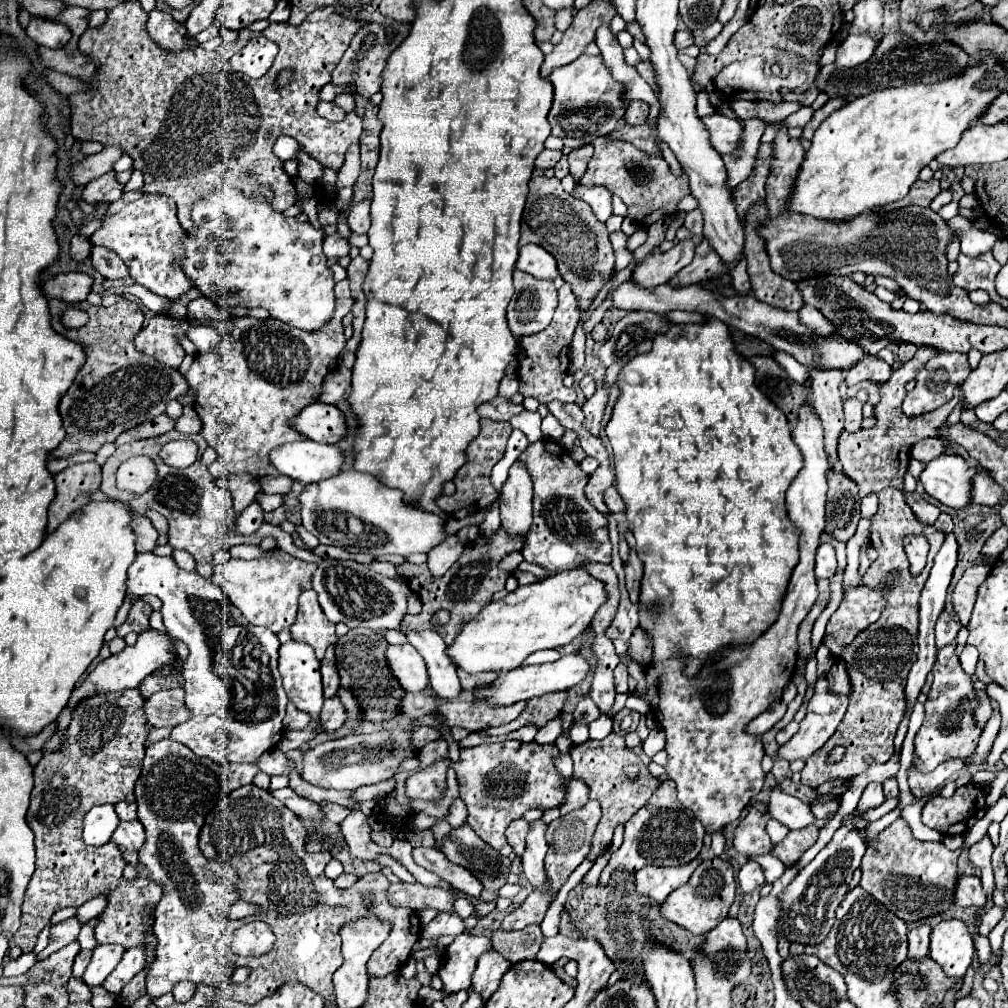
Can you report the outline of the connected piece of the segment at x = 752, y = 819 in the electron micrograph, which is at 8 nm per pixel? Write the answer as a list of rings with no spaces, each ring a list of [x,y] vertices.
[[[756,801],[742,823],[734,829],[734,849],[744,857],[768,855],[772,851],[772,841],[766,831],[770,811],[766,803]]]

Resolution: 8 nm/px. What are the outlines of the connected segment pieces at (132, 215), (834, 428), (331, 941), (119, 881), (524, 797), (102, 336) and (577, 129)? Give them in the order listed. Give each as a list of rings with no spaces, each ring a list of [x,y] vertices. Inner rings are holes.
[[[144,195],[142,199],[126,205],[120,213],[108,217],[92,236],[76,235],[70,241],[70,253],[76,261],[90,257],[92,245],[104,246],[120,255],[130,269],[130,277],[146,289],[162,297],[182,297],[192,289],[192,281],[182,271],[186,231],[176,219],[176,203],[168,195]]]
[[[810,367],[810,403],[814,405],[818,417],[824,425],[826,435],[826,451],[834,467],[838,467],[836,459],[836,441],[840,431],[844,429],[844,401],[840,397],[840,383],[844,381],[842,369],[824,369],[824,367]]]
[[[254,783],[250,785],[242,785],[236,791],[232,791],[230,795],[226,795],[206,817],[206,825],[202,827],[200,833],[200,851],[208,861],[222,861],[222,863],[230,863],[236,873],[238,873],[238,893],[240,899],[254,903],[258,909],[258,913],[238,919],[238,923],[248,923],[248,921],[266,921],[270,923],[270,927],[274,927],[276,933],[276,945],[270,953],[262,955],[262,957],[236,957],[234,963],[238,967],[250,967],[250,975],[244,983],[232,983],[228,987],[222,989],[222,995],[226,995],[228,999],[234,1001],[244,1001],[244,1003],[256,1003],[260,999],[264,999],[266,995],[272,995],[284,981],[304,981],[306,985],[310,985],[310,989],[314,989],[316,993],[320,993],[324,999],[334,997],[334,989],[332,989],[332,973],[342,965],[342,953],[340,953],[340,929],[344,923],[362,919],[364,913],[374,913],[378,915],[378,919],[386,921],[392,925],[388,939],[382,943],[382,947],[378,947],[378,951],[372,953],[370,963],[368,963],[368,975],[372,977],[382,977],[382,975],[390,975],[398,969],[402,969],[406,965],[406,961],[410,959],[410,951],[414,947],[414,943],[418,943],[420,939],[420,917],[416,911],[412,909],[404,909],[404,907],[392,907],[386,899],[386,887],[388,887],[388,879],[380,873],[368,873],[364,877],[360,877],[352,887],[348,889],[338,889],[334,885],[332,879],[328,879],[324,875],[324,867],[330,861],[330,855],[326,851],[322,853],[308,853],[306,851],[306,841],[310,839],[308,827],[282,803],[278,801],[270,791],[256,787]],[[364,897],[372,899],[372,907],[364,907]]]
[[[124,689],[116,693],[94,693],[92,697],[82,699],[74,709],[72,709],[72,721],[64,729],[60,751],[44,751],[40,763],[34,767],[34,789],[30,797],[30,809],[28,809],[28,825],[36,835],[36,871],[28,883],[26,895],[24,895],[24,905],[22,905],[22,925],[10,939],[10,947],[18,945],[24,953],[32,951],[38,939],[38,933],[50,923],[50,917],[62,909],[62,907],[80,907],[88,899],[96,897],[98,893],[108,895],[108,905],[102,919],[95,929],[95,937],[98,943],[120,943],[122,947],[132,947],[140,945],[146,941],[146,959],[152,959],[154,951],[154,935],[150,933],[146,939],[146,931],[152,929],[152,917],[142,917],[144,907],[156,907],[158,899],[162,897],[162,887],[154,881],[148,879],[136,879],[136,881],[126,881],[122,877],[124,871],[124,857],[116,844],[107,844],[96,847],[88,847],[82,841],[82,819],[86,811],[90,811],[94,805],[102,803],[120,803],[120,801],[134,801],[134,785],[136,779],[140,777],[140,767],[142,759],[146,753],[146,739],[148,733],[154,729],[146,721],[144,713],[144,703],[146,699],[142,697],[140,689]]]
[[[508,739],[504,743],[484,743],[484,745],[476,745],[476,747],[464,747],[460,751],[458,761],[448,759],[450,765],[458,773],[460,797],[468,807],[468,825],[476,831],[476,835],[480,835],[482,841],[486,841],[498,853],[508,857],[512,853],[512,847],[506,841],[504,831],[514,819],[520,819],[530,809],[542,809],[544,811],[544,809],[560,807],[566,789],[564,789],[564,781],[562,781],[556,765],[554,765],[554,759],[558,759],[558,757],[560,757],[560,751],[556,745],[540,745],[536,741],[522,743],[522,741]]]
[[[122,299],[110,307],[96,307],[88,301],[72,305],[80,305],[80,309],[88,313],[88,323],[80,329],[70,329],[60,321],[58,329],[62,327],[62,335],[84,345],[86,365],[60,401],[66,437],[52,451],[54,457],[68,457],[78,451],[96,453],[104,443],[114,441],[126,429],[164,413],[172,399],[188,391],[188,383],[178,369],[166,367],[154,357],[136,351],[134,337],[144,321],[144,313],[136,303]]]
[[[580,55],[578,61],[572,61],[566,67],[558,67],[550,73],[548,77],[554,85],[554,105],[550,109],[548,121],[552,125],[552,135],[560,137],[564,141],[566,147],[570,149],[578,149],[586,143],[592,143],[598,135],[608,135],[616,129],[618,119],[624,115],[624,103],[622,99],[618,99],[618,83],[612,79],[610,71],[606,71],[602,57],[588,57],[588,55]]]

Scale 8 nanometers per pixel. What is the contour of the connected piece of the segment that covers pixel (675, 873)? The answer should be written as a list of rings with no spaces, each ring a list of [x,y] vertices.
[[[696,857],[694,861],[686,865],[678,865],[678,867],[646,865],[636,873],[636,889],[656,899],[658,903],[662,903],[676,887],[688,883],[690,875],[700,863],[702,863],[702,857]]]

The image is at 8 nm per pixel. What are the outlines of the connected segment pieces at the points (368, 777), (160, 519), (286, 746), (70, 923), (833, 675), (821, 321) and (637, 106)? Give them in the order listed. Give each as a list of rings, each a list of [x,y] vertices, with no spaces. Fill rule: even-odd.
[[[394,727],[394,729],[382,729],[372,735],[350,733],[346,737],[310,747],[302,755],[302,777],[312,785],[318,785],[324,789],[348,789],[348,791],[362,785],[386,781],[394,775],[402,759],[416,755],[414,747],[410,745],[410,731],[412,727],[406,727],[406,729]]]
[[[148,510],[146,513],[146,517],[150,519],[156,531],[158,531],[158,545],[164,545],[164,543],[168,543],[168,522],[166,519],[158,512]]]
[[[312,719],[312,721],[310,721],[310,725],[308,725],[306,729],[302,729],[302,731],[286,733],[286,735],[284,735],[284,739],[278,743],[278,747],[286,753],[286,751],[296,749],[296,747],[300,747],[302,743],[306,743],[306,741],[314,739],[314,737],[316,737],[316,721],[318,721],[318,719]]]
[[[70,917],[70,919],[66,919],[66,921],[54,925],[52,931],[50,931],[50,943],[48,943],[48,947],[38,955],[38,959],[44,959],[44,957],[48,957],[50,953],[54,953],[54,951],[66,947],[68,943],[72,943],[72,941],[78,937],[80,927],[82,927],[82,923],[78,921],[78,917]]]
[[[836,661],[828,673],[828,689],[838,695],[848,695],[850,693],[850,681],[844,669],[842,661]]]
[[[804,305],[798,311],[798,319],[802,321],[802,325],[806,325],[810,331],[814,331],[820,337],[828,337],[834,333],[834,325],[830,321],[826,321],[826,317],[816,307]]]
[[[638,101],[638,103],[632,103],[626,111],[628,111],[626,113],[626,119],[632,119],[632,123],[644,123],[648,119],[650,107],[648,107],[648,103]]]

